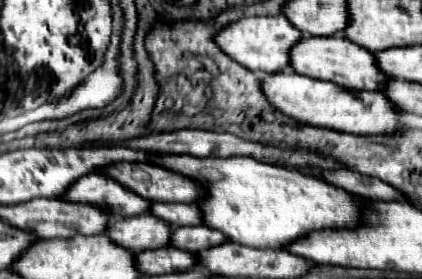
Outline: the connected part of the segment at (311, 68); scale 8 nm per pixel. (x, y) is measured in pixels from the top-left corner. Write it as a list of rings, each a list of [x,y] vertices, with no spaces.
[[[338,35],[302,37],[290,49],[290,67],[298,75],[332,81],[340,87],[358,89],[358,91],[378,91],[382,81],[388,79],[378,71],[376,61],[368,49],[362,49],[360,45],[354,45],[352,41],[346,41],[346,37],[338,37]]]

